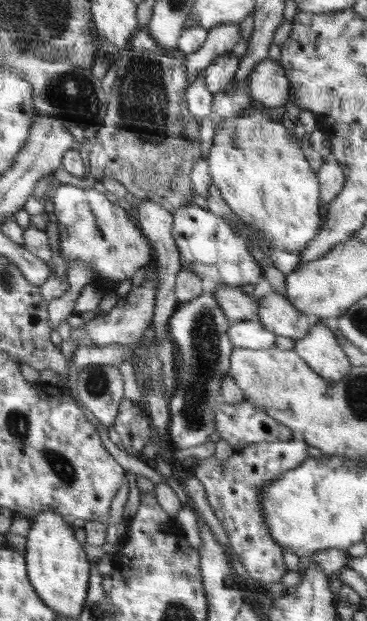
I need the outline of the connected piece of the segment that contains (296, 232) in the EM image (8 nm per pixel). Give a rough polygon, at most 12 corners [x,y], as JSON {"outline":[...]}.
{"outline":[[254,107],[225,118],[211,182],[266,246],[300,254],[320,188],[299,139]]}

